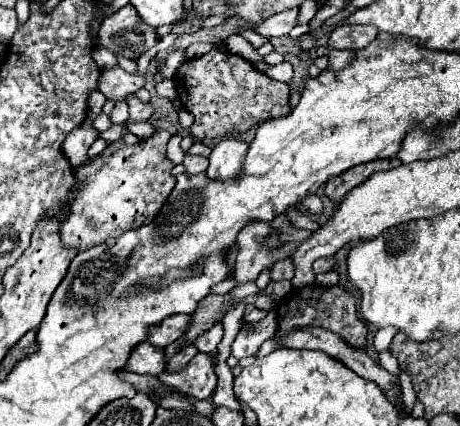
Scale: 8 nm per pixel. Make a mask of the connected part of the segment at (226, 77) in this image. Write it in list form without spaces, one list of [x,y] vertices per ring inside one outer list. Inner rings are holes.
[[[212,50],[200,58],[186,60],[174,74],[174,86],[180,102],[194,116],[190,132],[196,140],[234,138],[248,132],[252,126],[290,112],[288,84],[268,78],[264,72],[256,70],[252,62],[236,54]]]

